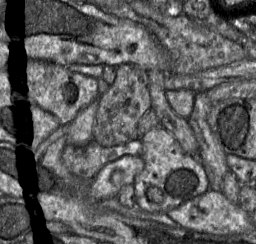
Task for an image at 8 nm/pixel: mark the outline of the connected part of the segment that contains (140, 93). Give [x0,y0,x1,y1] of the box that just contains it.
[93,64,151,147]

